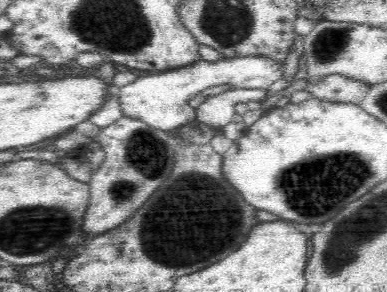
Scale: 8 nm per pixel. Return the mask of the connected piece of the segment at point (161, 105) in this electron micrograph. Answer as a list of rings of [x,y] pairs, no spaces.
[[[239,56],[237,58],[222,58],[211,62],[202,57],[199,60],[175,68],[155,73],[138,73],[135,81],[115,90],[121,110],[127,118],[138,118],[149,126],[170,132],[173,128],[183,126],[193,120],[193,108],[189,106],[191,98],[202,90],[219,85],[231,85],[237,88],[268,87],[283,76],[283,65],[266,56]]]

